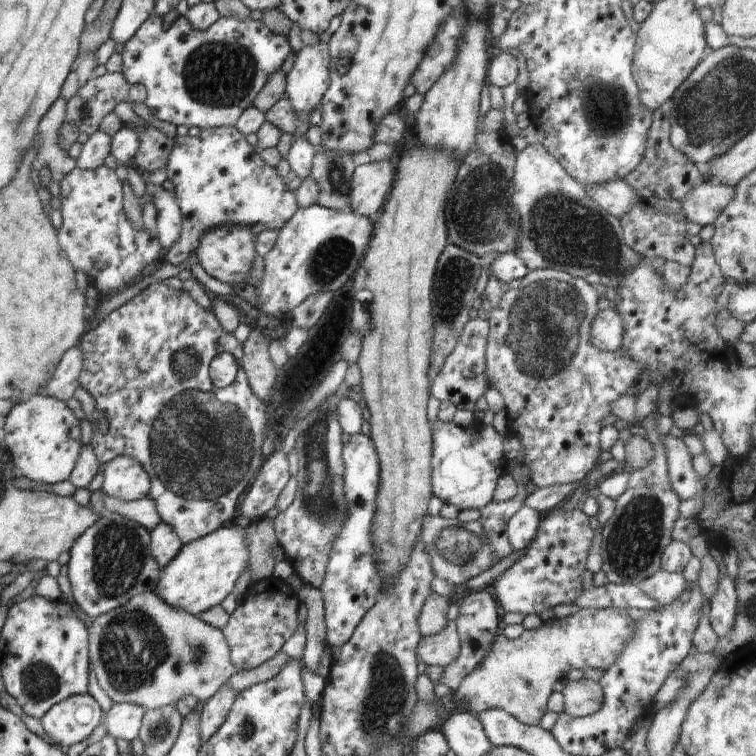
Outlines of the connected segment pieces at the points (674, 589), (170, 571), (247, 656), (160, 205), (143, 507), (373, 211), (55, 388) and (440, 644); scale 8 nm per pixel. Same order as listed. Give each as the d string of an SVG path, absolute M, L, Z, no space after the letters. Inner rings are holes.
M660 568L638 586L650 598L658 600L662 605L667 605L678 598L686 583L682 573L669 573Z
M244 526L220 527L196 541L182 545L180 552L161 570L155 593L168 605L197 616L220 605L246 568L249 551L245 545Z
M274 575L250 583L238 606L221 630L230 649L230 658L240 671L255 669L269 661L298 628L299 596L286 580Z
M147 182L145 192L152 194L153 203L157 212L157 237L161 248L168 250L175 240L178 240L182 215L177 198L172 191L168 191L162 185Z
M102 495L102 502L105 510L113 513L120 513L123 517L129 518L151 531L160 521L154 501L150 497L144 497L135 501L123 501L108 495Z
M370 161L355 167L350 179L349 210L369 219L380 215L395 179L395 165Z
M78 346L70 347L38 394L54 397L59 401L70 400L79 386L79 374L83 366L83 350Z
M449 621L447 627L435 635L422 637L417 644L416 656L418 661L427 666L447 667L456 660L461 649L457 626L454 621Z

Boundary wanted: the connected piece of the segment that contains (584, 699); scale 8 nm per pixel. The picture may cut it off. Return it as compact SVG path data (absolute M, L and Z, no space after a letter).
M585 679L568 682L562 690L563 712L570 717L585 717L594 714L603 703L600 682Z

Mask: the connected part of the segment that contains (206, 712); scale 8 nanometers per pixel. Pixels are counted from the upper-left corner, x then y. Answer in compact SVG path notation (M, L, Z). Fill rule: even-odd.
M224 685L213 697L204 701L200 712L200 736L203 741L208 740L226 720L237 694L230 685Z

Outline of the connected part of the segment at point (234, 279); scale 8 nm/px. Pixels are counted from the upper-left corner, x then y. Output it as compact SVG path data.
M222 225L206 231L200 237L198 248L194 253L208 276L212 276L212 278L216 278L220 282L227 282L236 288L246 282L252 260L254 255L257 254L254 249L256 237L250 233L251 228L244 225Z

